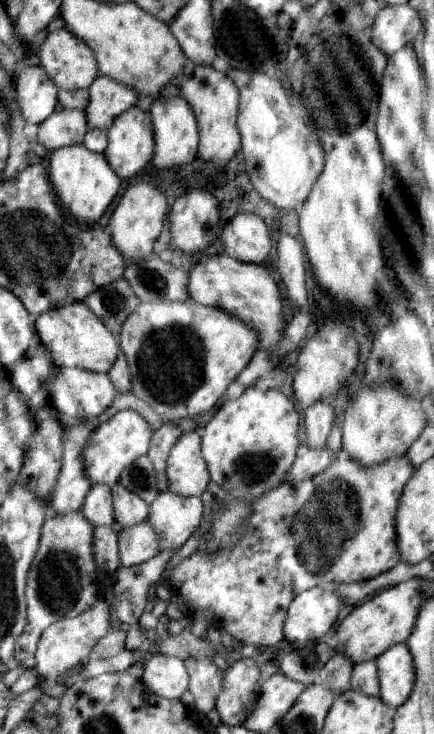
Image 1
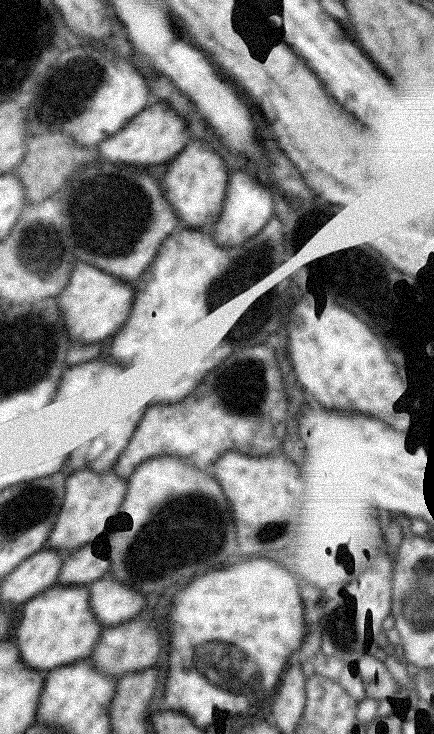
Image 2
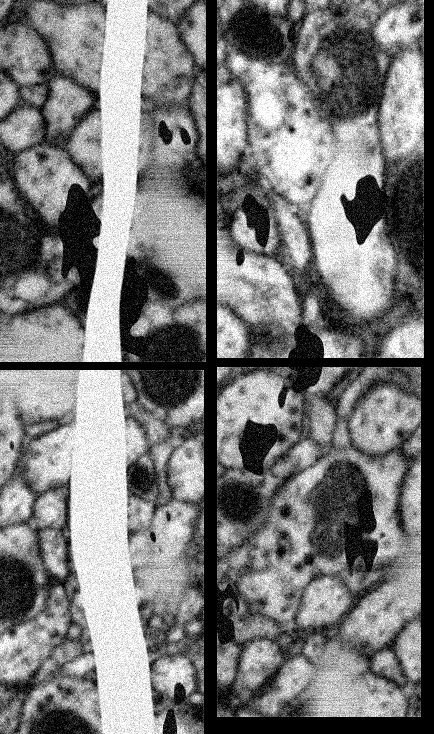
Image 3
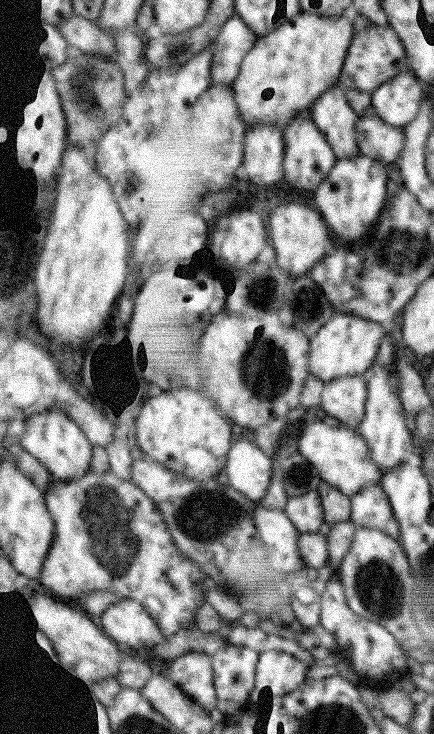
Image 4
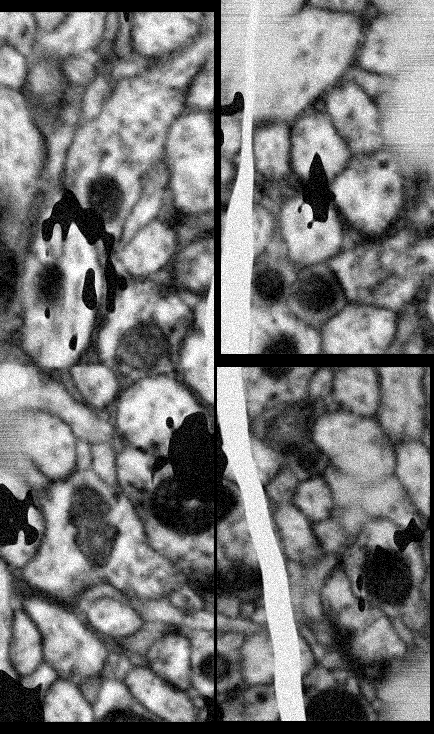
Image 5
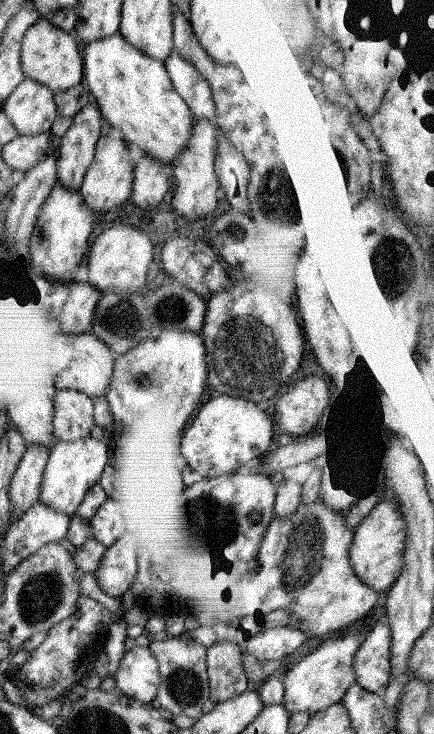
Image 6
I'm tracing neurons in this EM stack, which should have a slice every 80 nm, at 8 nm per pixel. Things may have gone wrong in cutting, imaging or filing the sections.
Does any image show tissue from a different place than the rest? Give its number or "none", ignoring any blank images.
2

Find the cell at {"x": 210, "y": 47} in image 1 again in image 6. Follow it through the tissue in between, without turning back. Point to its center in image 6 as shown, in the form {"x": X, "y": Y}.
{"x": 187, "y": 81}

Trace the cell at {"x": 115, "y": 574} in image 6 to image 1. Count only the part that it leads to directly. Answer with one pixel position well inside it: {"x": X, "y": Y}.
{"x": 175, "y": 518}

